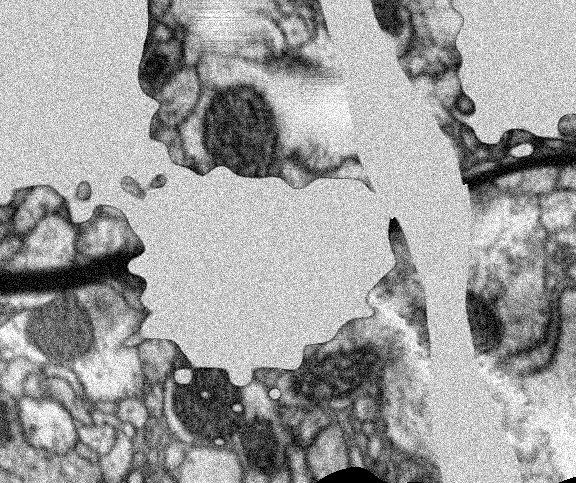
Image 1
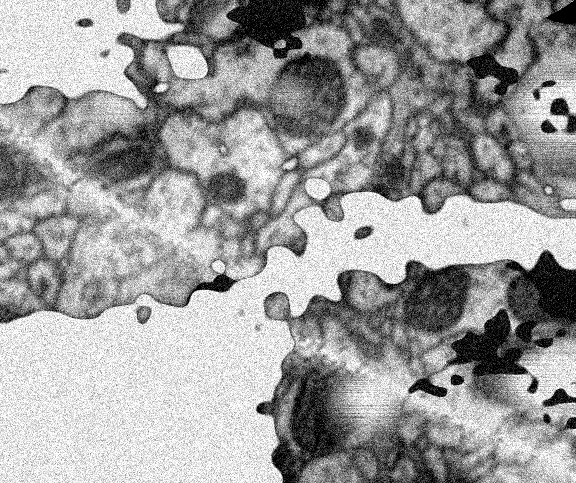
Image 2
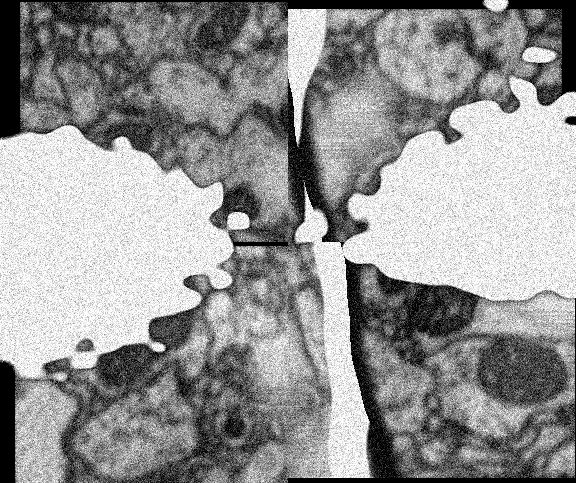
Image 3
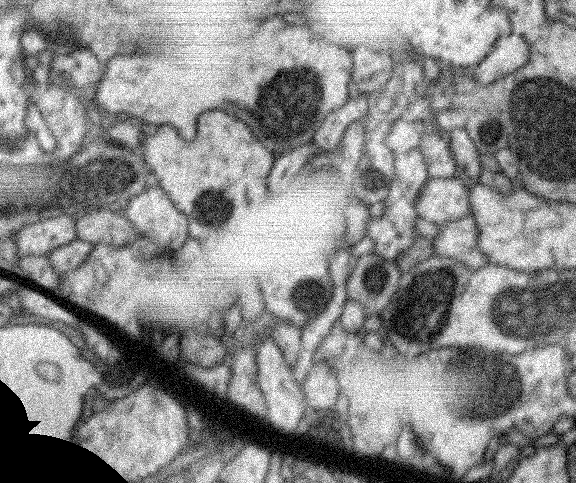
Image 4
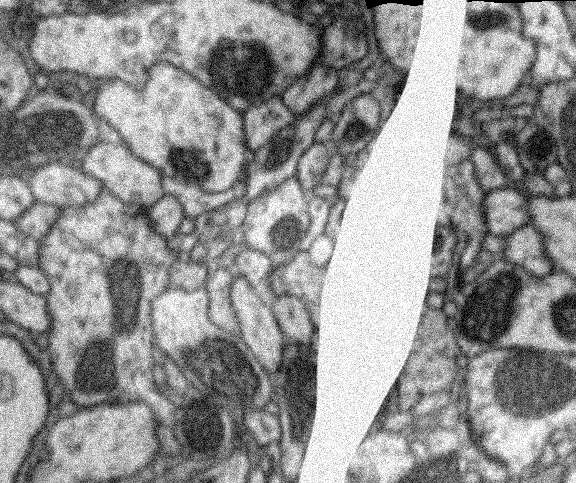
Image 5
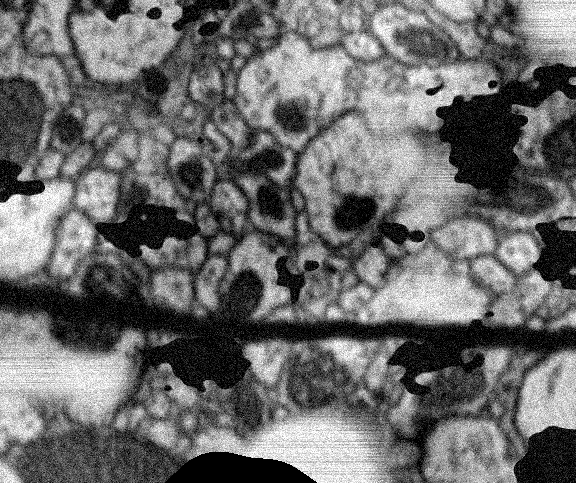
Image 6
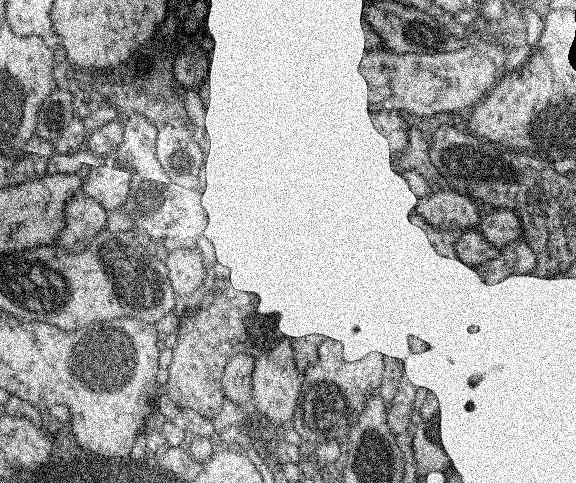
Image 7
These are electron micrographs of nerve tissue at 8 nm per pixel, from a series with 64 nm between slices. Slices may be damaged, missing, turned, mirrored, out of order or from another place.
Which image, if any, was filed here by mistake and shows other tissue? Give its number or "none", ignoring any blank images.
none

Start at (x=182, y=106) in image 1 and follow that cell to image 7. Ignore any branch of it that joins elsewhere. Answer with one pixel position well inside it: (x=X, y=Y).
(x=190, y=69)

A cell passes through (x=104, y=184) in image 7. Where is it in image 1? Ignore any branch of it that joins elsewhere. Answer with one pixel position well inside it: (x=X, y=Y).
(x=105, y=240)

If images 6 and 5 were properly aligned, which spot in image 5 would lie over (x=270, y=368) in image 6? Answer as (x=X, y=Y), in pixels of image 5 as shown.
(x=266, y=361)

